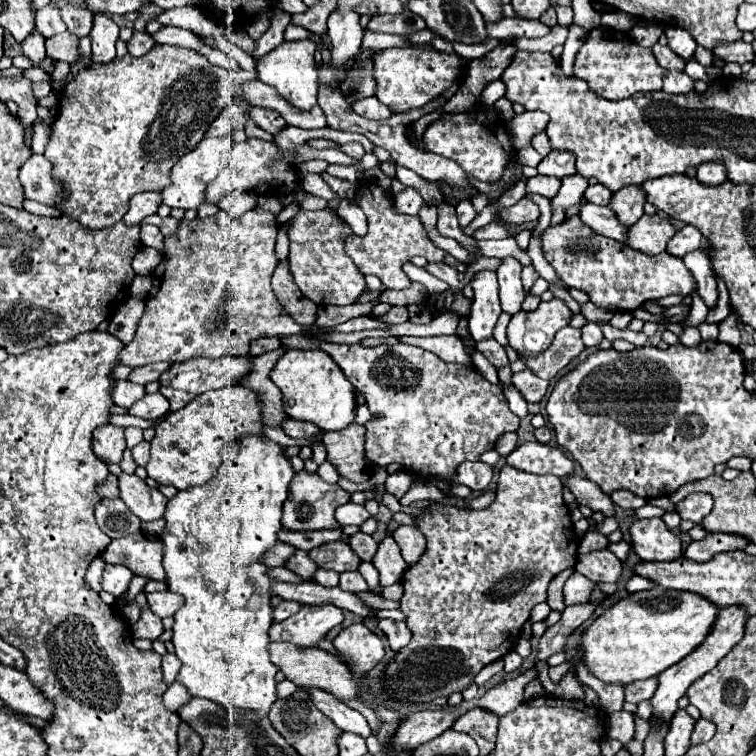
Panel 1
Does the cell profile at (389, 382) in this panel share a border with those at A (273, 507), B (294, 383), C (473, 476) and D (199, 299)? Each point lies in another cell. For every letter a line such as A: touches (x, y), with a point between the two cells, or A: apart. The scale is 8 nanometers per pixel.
A: apart
B: touches (331, 358)
C: touches (459, 466)
D: touches (294, 334)

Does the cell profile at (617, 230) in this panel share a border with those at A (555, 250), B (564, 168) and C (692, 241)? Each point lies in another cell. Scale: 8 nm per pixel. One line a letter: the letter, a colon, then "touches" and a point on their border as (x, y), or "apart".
A: touches (597, 232)
B: apart
C: apart

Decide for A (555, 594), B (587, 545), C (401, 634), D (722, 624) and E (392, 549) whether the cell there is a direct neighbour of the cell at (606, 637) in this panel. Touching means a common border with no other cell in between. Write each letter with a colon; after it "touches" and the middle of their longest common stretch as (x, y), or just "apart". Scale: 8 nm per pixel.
A: apart
B: apart
C: apart
D: touches (694, 648)
E: apart

